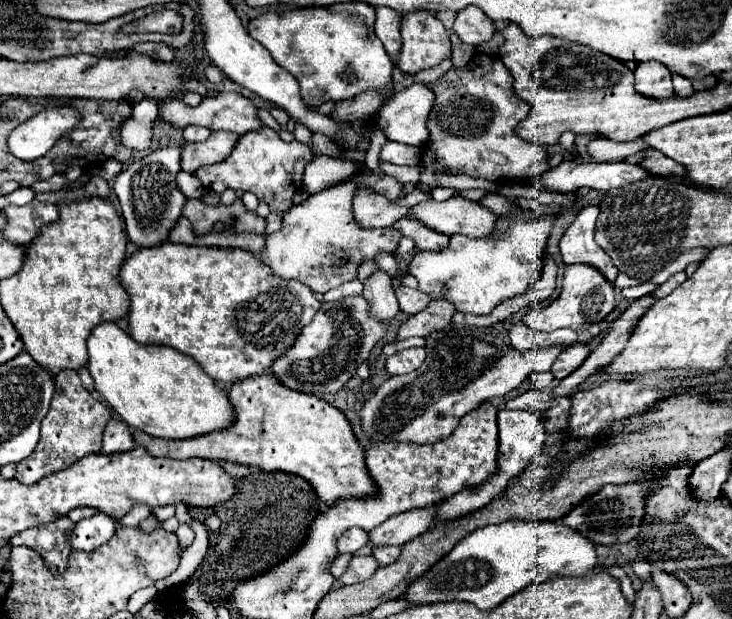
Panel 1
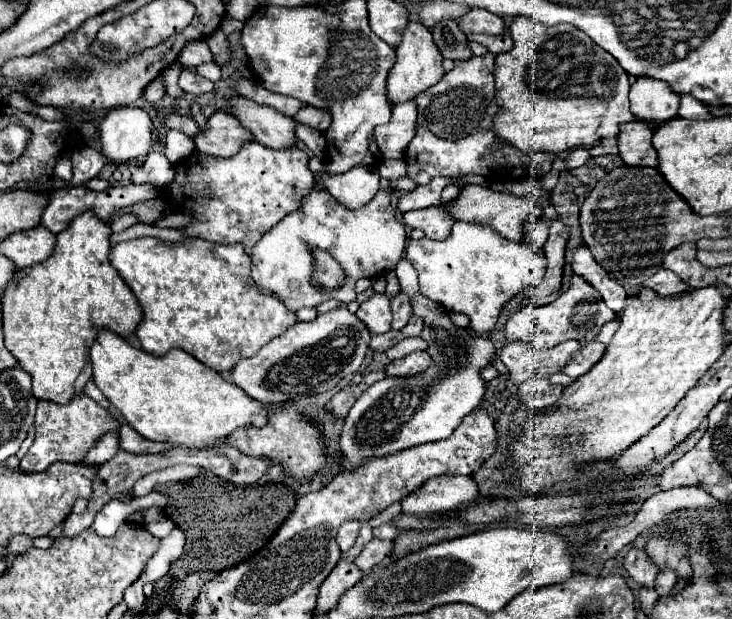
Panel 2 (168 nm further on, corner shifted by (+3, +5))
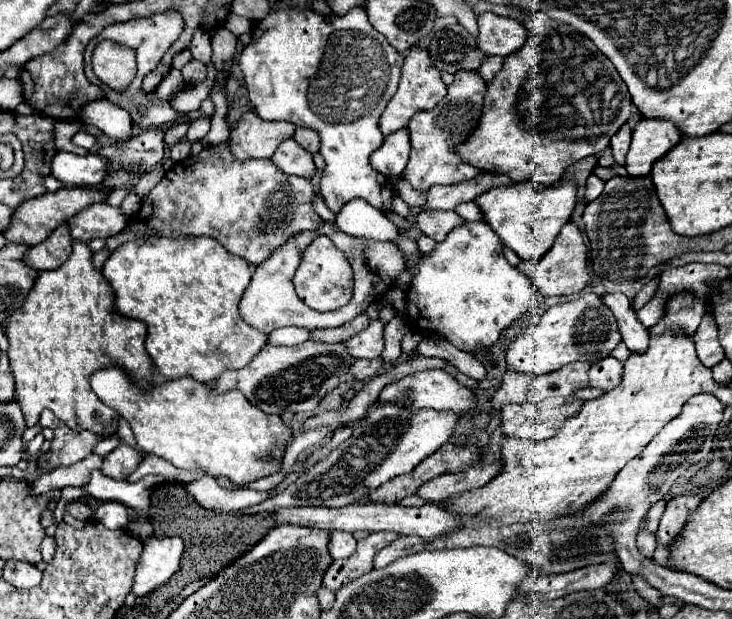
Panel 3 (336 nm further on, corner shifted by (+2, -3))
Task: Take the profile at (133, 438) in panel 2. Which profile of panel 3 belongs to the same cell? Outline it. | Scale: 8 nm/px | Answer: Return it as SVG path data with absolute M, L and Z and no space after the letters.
M121 442L111 454L107 454L103 458L101 474L109 476L109 478L125 480L139 466L139 458L141 458L141 454L135 448Z

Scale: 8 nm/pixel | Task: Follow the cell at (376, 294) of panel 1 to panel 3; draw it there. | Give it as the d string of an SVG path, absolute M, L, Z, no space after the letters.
M381 320L371 322L361 334L349 338L345 342L345 346L347 346L351 358L355 358L355 360L379 358L381 350L383 350L383 324L381 324Z

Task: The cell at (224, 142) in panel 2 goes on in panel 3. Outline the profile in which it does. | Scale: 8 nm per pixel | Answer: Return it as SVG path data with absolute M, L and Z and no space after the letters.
M247 112L231 130L229 146L237 160L271 158L281 140L295 134L295 128L291 122L265 122L255 112Z

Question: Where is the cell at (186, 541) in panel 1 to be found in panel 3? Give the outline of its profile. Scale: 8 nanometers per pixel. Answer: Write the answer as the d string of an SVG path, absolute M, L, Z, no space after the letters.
M149 536L143 542L143 554L137 562L137 576L133 592L145 596L157 586L165 584L177 570L183 554L181 538L155 538Z

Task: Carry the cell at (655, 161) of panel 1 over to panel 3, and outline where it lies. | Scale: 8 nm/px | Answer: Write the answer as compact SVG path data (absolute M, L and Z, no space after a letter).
M629 124L621 126L621 130L617 130L617 134L611 138L611 152L613 152L613 158L617 164L623 166L625 162L625 154L629 150L629 144L631 144L631 128Z

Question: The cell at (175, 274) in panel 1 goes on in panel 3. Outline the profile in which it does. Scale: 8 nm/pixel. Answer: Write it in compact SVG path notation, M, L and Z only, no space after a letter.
M149 238L121 244L103 266L103 276L115 292L115 312L147 324L147 352L165 380L191 376L209 384L223 370L243 368L267 344L267 336L247 326L239 316L239 300L251 280L251 268L239 256L229 254L213 238Z

